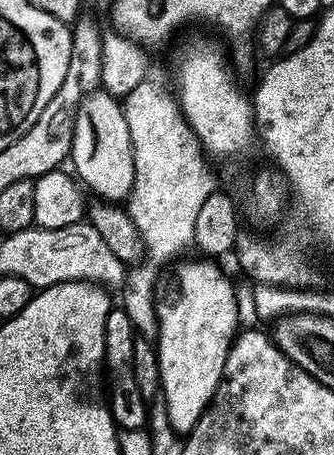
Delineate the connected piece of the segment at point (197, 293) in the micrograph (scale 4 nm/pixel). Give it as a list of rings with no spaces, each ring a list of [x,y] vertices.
[[[202,260],[206,262],[186,262],[178,270],[178,287],[175,290],[170,290],[166,295],[161,295],[158,307],[158,337],[157,337],[157,352],[159,360],[159,372],[161,374],[162,389],[161,397],[164,399],[166,408],[166,417],[168,425],[179,436],[189,436],[193,434],[196,424],[204,416],[204,412],[210,409],[210,404],[213,402],[216,392],[220,388],[220,380],[224,376],[224,368],[226,367],[226,358],[230,355],[230,350],[234,347],[234,340],[240,333],[240,323],[238,319],[238,304],[236,296],[236,286],[226,279],[226,274],[221,270],[219,263],[214,260]]]

